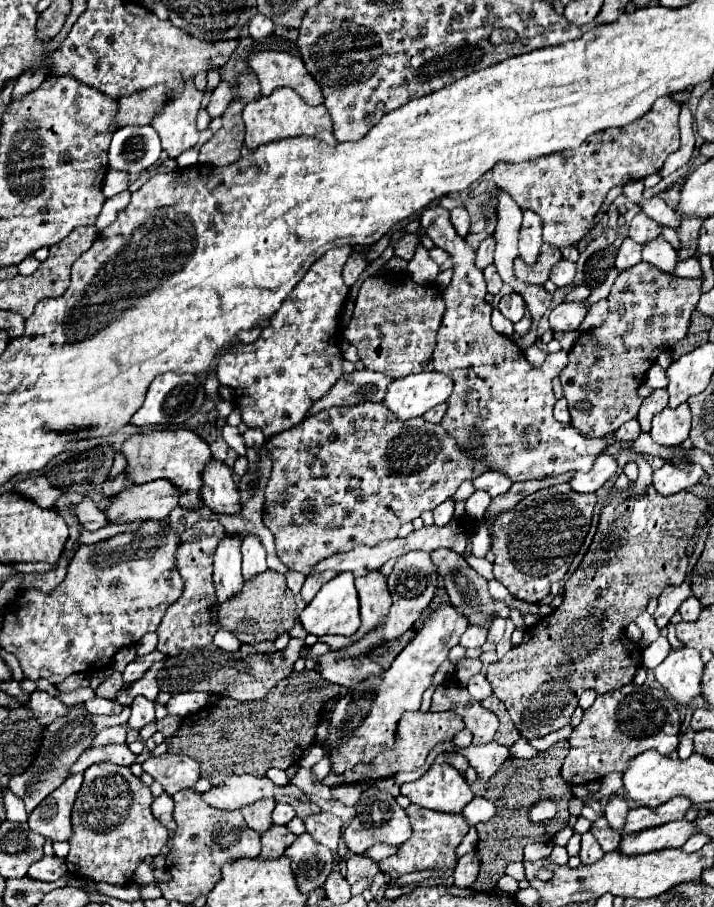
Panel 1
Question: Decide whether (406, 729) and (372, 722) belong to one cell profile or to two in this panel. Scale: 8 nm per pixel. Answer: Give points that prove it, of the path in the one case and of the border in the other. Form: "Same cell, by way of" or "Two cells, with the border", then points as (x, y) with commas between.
Two cells, with the border (332, 771), (341, 774), (347, 769), (353, 769), (359, 763), (370, 763), (379, 753), (393, 747), (399, 719), (406, 712), (419, 710)

